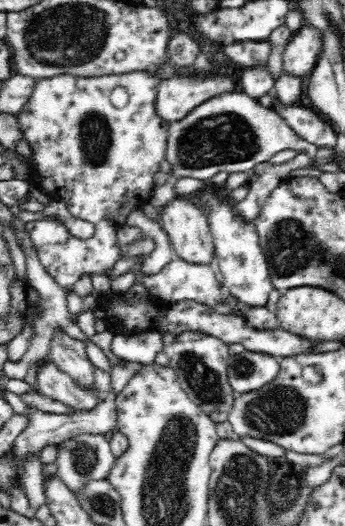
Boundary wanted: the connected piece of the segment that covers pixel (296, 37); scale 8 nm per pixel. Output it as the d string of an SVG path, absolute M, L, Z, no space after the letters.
M304 25L294 33L282 52L282 71L303 77L317 64L322 49L320 33Z

